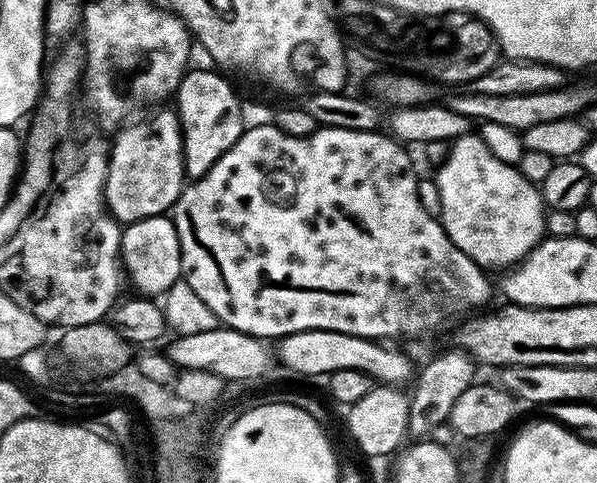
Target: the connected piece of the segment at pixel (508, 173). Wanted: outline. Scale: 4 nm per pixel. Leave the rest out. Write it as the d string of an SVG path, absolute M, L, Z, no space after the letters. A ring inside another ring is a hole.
M468 133L450 144L446 159L438 164L433 178L441 193L441 222L447 236L470 257L477 266L484 269L503 267L510 269L540 243L547 235L547 211L542 190L530 183L519 172L518 166L507 164L489 151L488 145L479 133Z

